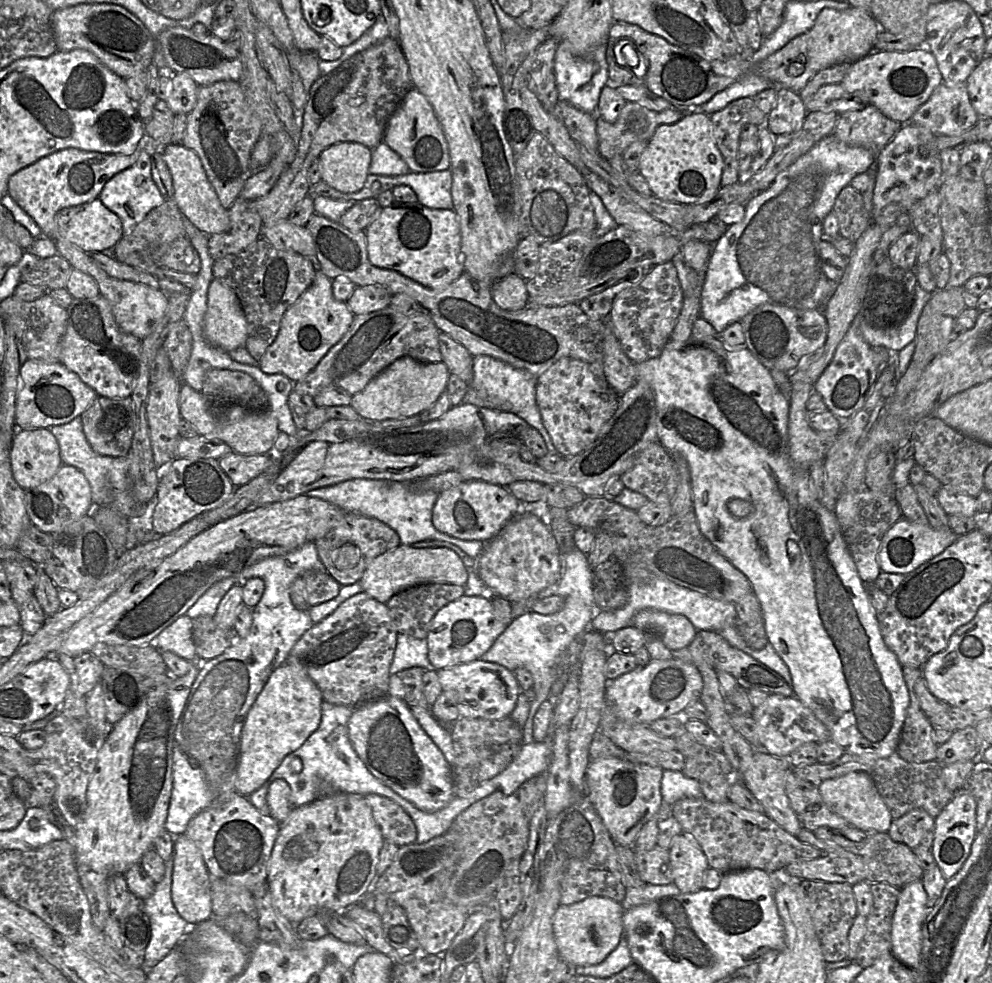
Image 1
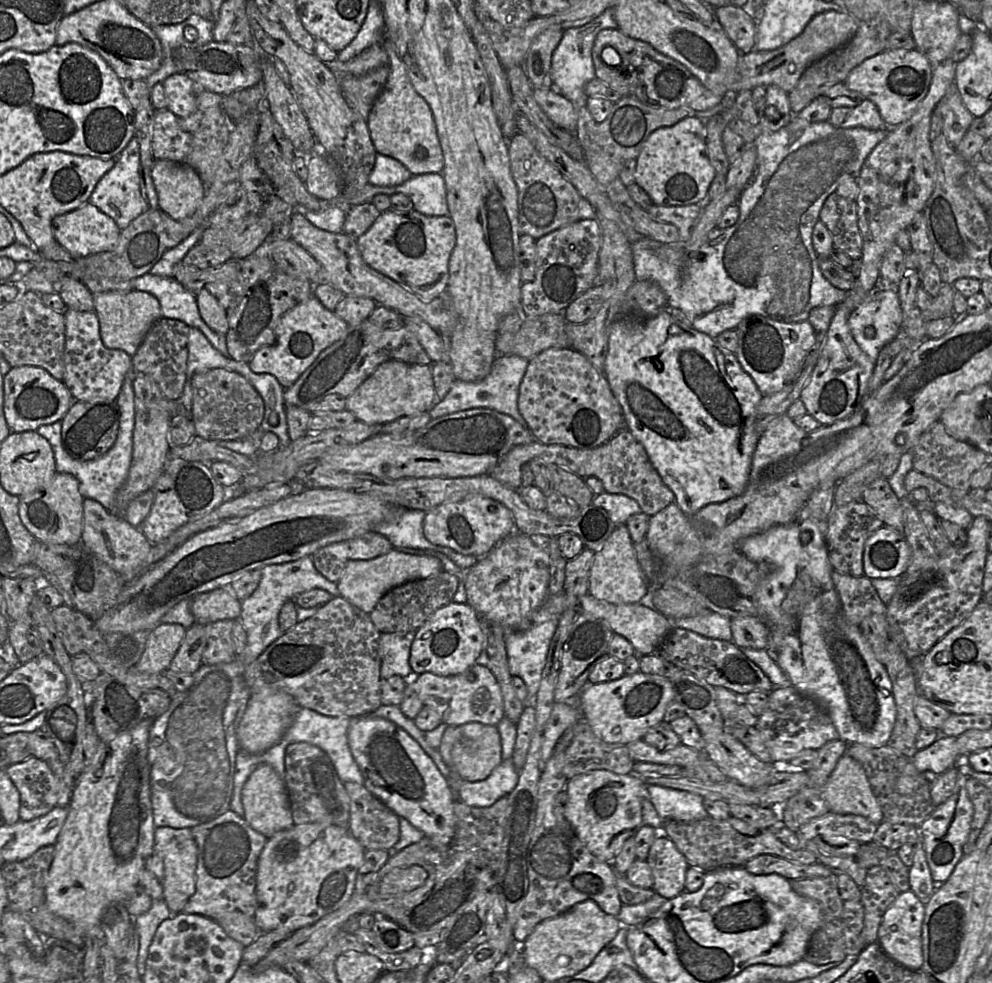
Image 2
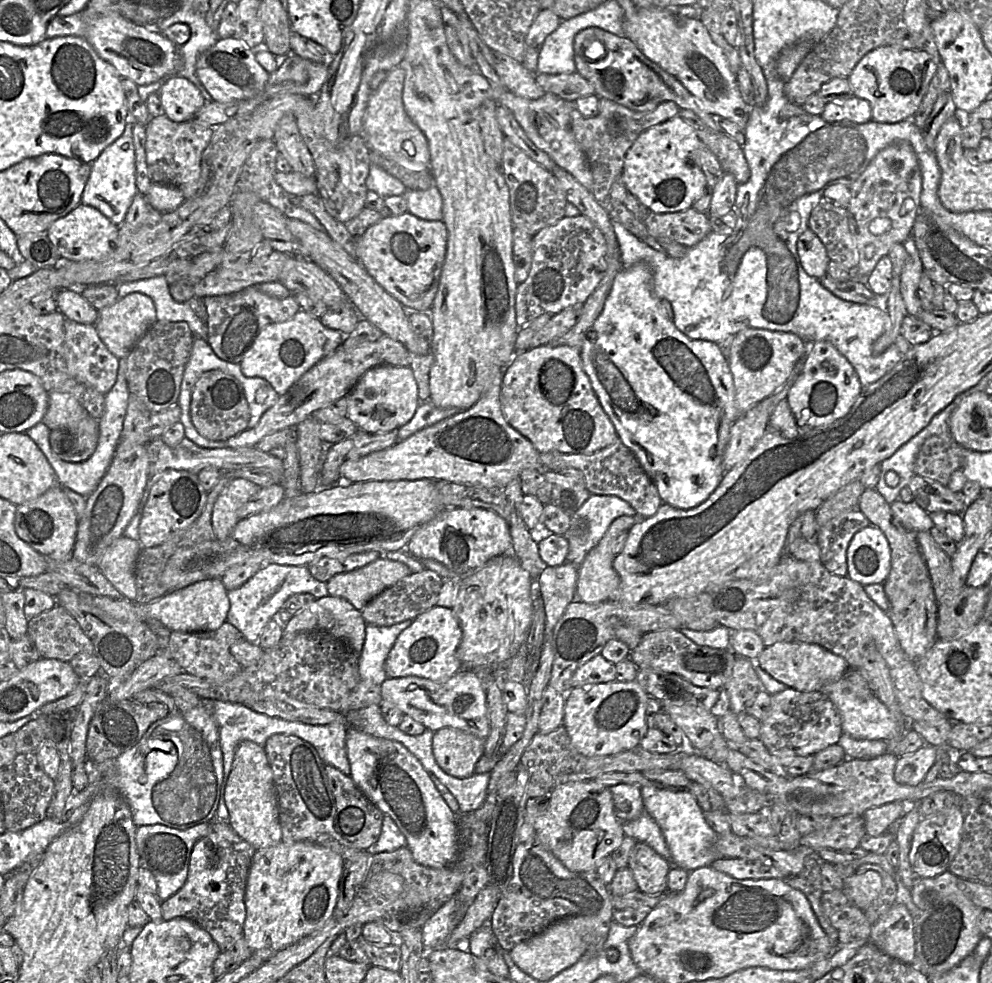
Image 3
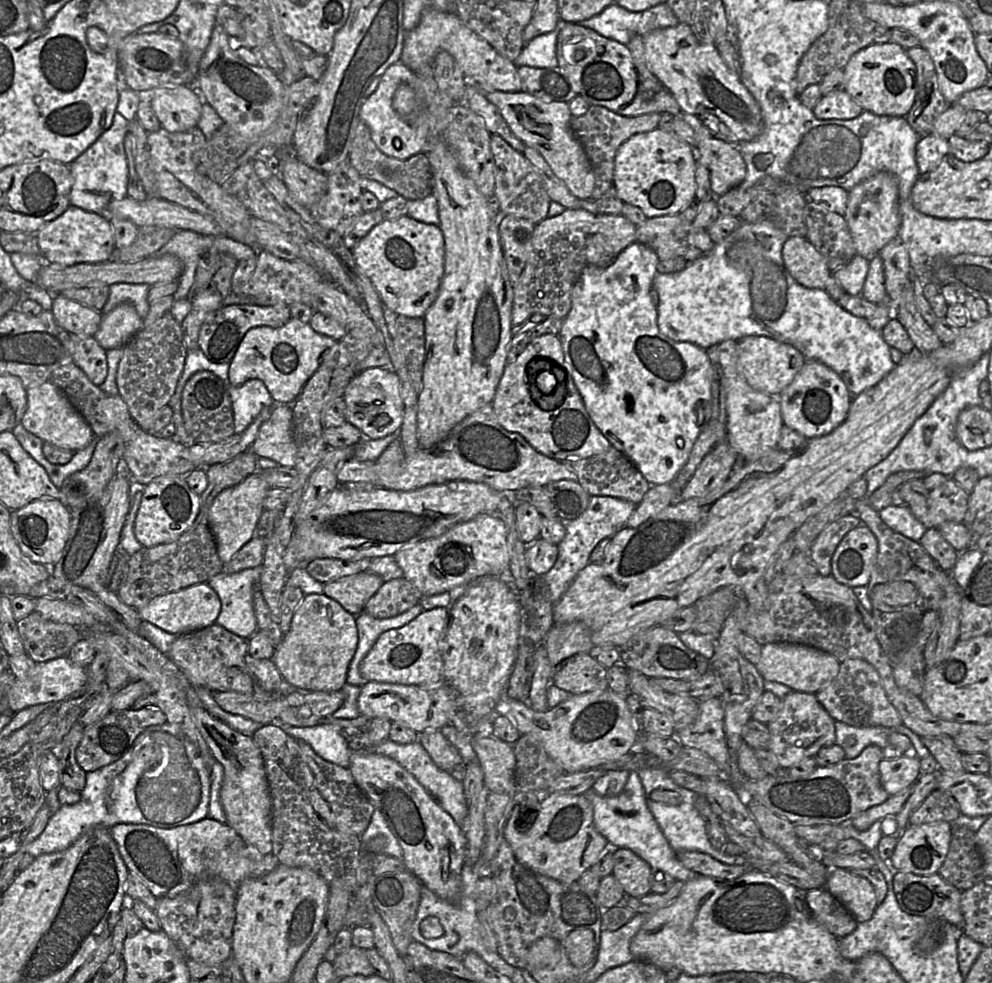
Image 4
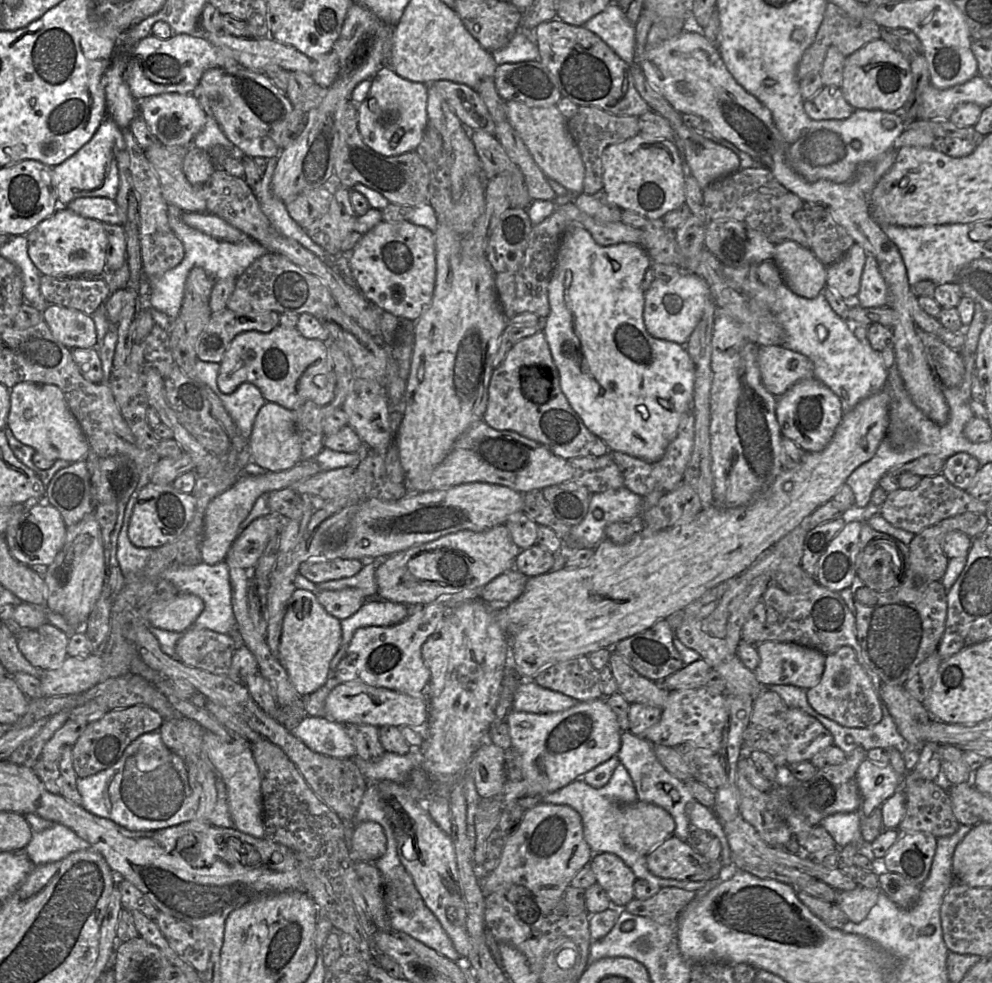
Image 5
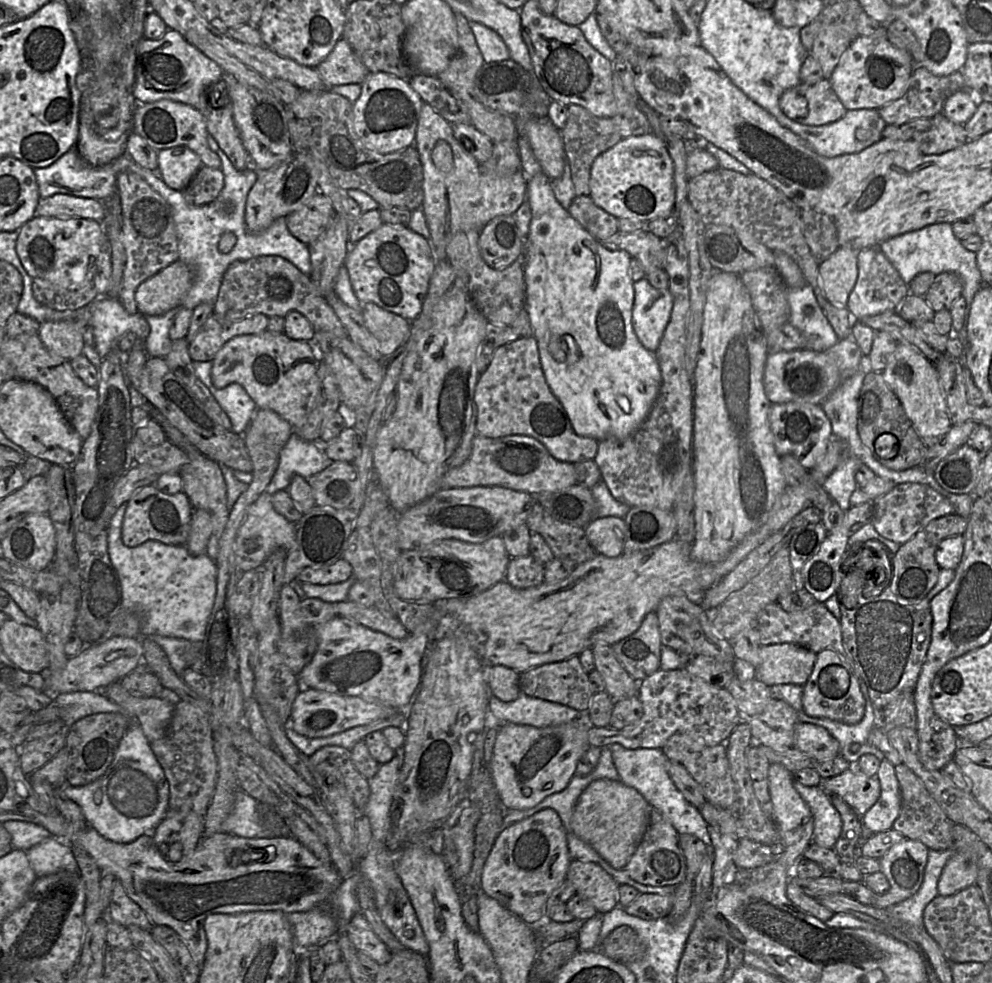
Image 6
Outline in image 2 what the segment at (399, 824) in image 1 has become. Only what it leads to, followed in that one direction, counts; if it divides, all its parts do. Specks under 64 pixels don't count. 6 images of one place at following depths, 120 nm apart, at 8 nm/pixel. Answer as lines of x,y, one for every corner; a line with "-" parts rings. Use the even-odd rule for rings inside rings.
344,782
350,799
348,830
366,850
389,850
399,840
400,817
362,784

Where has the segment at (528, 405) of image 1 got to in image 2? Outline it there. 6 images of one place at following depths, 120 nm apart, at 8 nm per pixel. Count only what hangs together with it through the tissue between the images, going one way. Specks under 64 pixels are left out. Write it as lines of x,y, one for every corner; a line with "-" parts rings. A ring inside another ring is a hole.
498,355
490,372
482,380
464,382
455,380
446,396
428,410
432,419
472,408
489,408
511,416
522,426
526,422
518,410
519,386
527,369
528,360
517,355

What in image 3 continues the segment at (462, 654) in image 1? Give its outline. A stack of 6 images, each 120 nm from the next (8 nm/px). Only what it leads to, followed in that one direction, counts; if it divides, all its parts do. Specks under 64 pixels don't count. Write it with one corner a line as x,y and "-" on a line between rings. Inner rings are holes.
435,605
399,634
385,661
387,677
417,676
432,681
448,680
462,669
457,657
461,639
462,630
452,609

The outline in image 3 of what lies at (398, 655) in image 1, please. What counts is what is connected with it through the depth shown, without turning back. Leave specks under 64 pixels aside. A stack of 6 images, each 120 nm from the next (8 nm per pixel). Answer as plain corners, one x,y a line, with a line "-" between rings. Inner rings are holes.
408,619
391,626
367,624
364,645
358,657
360,681
380,685
388,678
385,661
399,634
413,621

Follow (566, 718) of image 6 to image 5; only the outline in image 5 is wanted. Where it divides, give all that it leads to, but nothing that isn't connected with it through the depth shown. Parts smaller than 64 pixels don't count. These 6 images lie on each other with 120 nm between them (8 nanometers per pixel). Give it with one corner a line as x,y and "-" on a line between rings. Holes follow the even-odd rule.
522,680
516,688
512,710
532,714
549,714
567,710
577,703
577,700
543,688
532,680

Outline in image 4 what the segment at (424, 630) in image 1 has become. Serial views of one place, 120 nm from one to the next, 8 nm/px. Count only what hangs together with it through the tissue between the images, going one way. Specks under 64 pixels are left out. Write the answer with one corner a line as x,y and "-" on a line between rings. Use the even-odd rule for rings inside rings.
401,577
384,582
369,599
363,611
378,619
395,617
420,603
421,591

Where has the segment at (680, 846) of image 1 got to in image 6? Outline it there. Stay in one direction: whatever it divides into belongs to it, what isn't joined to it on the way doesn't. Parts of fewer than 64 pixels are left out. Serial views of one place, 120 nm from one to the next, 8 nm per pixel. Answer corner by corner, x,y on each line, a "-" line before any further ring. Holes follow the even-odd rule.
572,860
566,880
575,888
576,895
588,900
598,914
605,914
618,906
620,885
599,865

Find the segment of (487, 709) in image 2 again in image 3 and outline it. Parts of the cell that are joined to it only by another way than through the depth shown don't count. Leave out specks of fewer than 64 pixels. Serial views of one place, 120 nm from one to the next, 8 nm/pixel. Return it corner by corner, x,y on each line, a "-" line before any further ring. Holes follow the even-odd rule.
460,670
446,681
432,681
417,676
387,678
381,684
382,702
392,703
398,707
404,715
412,717
423,724
427,730
436,731
441,728
456,728
463,730
485,740
489,735
489,721
487,718
487,695
481,677
474,671

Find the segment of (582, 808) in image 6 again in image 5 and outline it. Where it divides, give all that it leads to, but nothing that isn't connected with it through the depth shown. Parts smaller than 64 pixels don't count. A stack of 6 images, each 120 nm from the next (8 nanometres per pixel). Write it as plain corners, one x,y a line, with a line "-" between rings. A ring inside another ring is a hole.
636,801
621,808
621,837
634,851
647,855
674,833
673,818
662,808

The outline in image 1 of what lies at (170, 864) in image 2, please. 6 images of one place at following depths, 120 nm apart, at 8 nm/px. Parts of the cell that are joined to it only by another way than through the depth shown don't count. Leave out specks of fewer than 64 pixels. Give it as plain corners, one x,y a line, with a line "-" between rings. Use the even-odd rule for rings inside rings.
185,834
175,836
172,860
171,897
178,914
189,924
209,919
212,917
210,877
200,849

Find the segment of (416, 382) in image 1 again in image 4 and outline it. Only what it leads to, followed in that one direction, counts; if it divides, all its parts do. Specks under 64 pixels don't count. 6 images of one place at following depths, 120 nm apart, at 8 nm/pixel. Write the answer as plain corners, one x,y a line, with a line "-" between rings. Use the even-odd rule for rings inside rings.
368,368
352,378
344,392
346,422
349,422
363,435
363,438
376,440
398,433
402,422
404,405
400,395
398,375
391,368

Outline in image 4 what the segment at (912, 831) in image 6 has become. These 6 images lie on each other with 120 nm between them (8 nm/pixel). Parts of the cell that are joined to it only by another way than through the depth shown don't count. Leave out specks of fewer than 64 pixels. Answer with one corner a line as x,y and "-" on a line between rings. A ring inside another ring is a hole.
934,789
909,818
909,826
937,821
953,823
961,815
959,803
950,794

